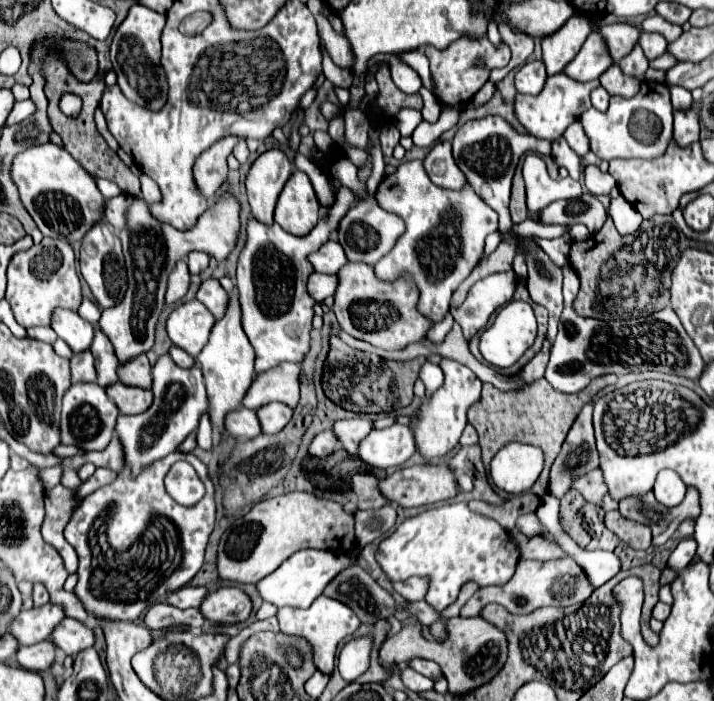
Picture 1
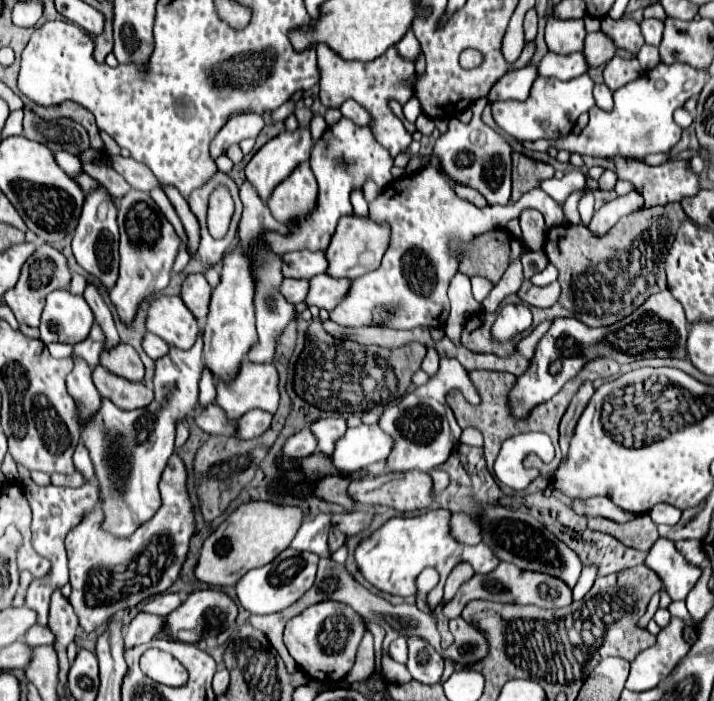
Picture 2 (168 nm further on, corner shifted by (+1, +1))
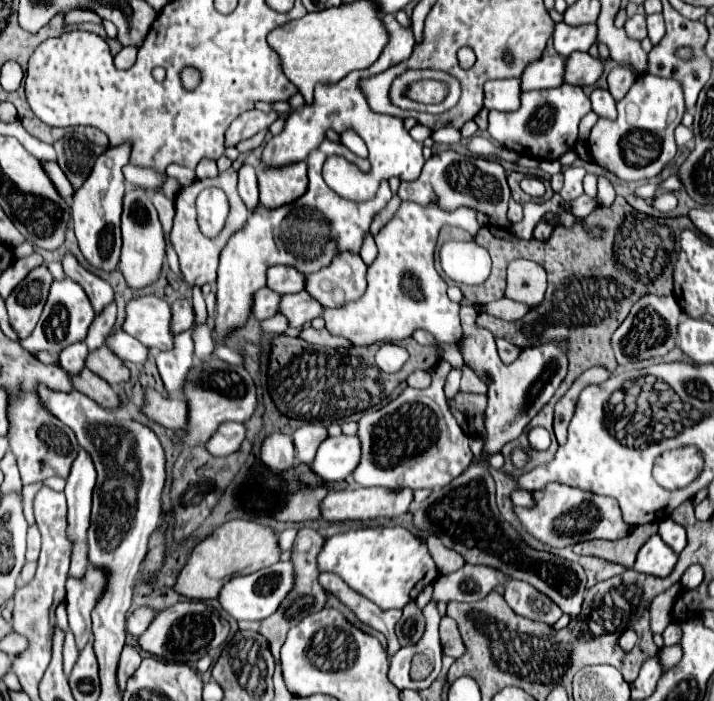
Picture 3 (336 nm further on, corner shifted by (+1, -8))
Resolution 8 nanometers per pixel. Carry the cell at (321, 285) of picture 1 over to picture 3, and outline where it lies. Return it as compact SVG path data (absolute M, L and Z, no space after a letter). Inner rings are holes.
M264 287L258 291L258 295L254 295L254 317L256 319L268 319L272 315L278 313L280 309L280 299L282 295Z

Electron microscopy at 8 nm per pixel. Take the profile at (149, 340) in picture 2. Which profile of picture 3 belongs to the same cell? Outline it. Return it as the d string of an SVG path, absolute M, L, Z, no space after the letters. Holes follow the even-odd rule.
M114 331L110 335L110 339L106 341L106 345L118 353L118 357L126 363L136 363L142 365L148 359L148 349L146 345L142 345L138 339L126 335L124 331Z

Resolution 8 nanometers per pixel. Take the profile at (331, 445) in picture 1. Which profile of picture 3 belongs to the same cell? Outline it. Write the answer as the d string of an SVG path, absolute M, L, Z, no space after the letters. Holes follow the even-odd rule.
M274 433L270 435L264 445L262 445L262 453L260 453L262 463L266 463L272 471L288 471L290 467L294 467L296 461L296 453L294 453L294 441L290 435L282 435L282 433Z

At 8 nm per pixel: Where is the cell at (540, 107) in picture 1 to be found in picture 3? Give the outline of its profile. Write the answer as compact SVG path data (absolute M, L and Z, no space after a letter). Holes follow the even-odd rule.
M564 83L558 89L526 91L522 93L522 105L518 111L490 111L488 133L504 147L512 147L520 153L530 153L538 159L558 159L562 153L574 149L578 137L578 123L590 111L590 99L578 85Z

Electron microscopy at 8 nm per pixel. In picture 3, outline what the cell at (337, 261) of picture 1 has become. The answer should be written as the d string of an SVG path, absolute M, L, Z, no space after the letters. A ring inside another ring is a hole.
M276 265L268 271L268 287L286 295L298 293L306 287L306 275L290 265Z

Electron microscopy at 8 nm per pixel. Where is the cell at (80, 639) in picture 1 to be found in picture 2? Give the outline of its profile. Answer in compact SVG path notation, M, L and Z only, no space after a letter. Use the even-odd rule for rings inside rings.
M34 624L22 638L22 642L30 648L34 646L42 646L42 644L54 644L54 634L50 632L50 628L44 628L44 626L38 626Z

